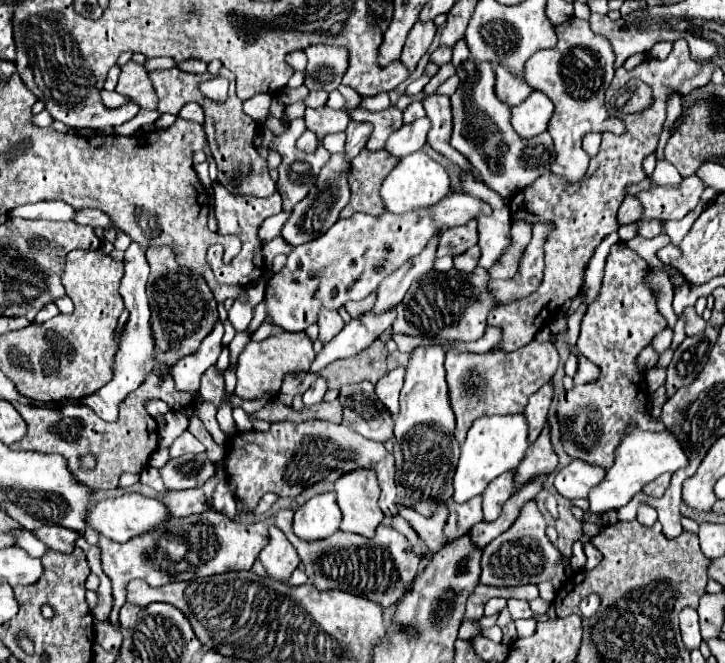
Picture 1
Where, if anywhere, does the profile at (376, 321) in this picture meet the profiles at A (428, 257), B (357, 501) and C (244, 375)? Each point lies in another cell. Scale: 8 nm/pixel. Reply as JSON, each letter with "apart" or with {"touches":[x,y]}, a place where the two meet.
{"A":{"touches":[382,310]},"B":"apart","C":{"touches":[312,362]}}

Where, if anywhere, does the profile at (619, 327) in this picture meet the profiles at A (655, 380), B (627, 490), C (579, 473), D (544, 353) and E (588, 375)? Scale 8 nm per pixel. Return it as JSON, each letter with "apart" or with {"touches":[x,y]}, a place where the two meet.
{"A":{"touches":[646,383]},"B":{"touches":[624,435]},"C":{"touches":[590,462]},"D":"apart","E":{"touches":[595,364]}}

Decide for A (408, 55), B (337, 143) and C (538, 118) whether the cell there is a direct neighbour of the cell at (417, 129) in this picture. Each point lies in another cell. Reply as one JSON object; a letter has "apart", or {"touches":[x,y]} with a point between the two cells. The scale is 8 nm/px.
{"A":"apart","B":"apart","C":"apart"}

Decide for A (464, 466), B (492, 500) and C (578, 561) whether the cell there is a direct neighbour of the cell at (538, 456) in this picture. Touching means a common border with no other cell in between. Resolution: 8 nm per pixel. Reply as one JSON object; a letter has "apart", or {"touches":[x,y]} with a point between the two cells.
{"A":{"touches":[523,455]},"B":{"touches":[514,479]},"C":"apart"}

